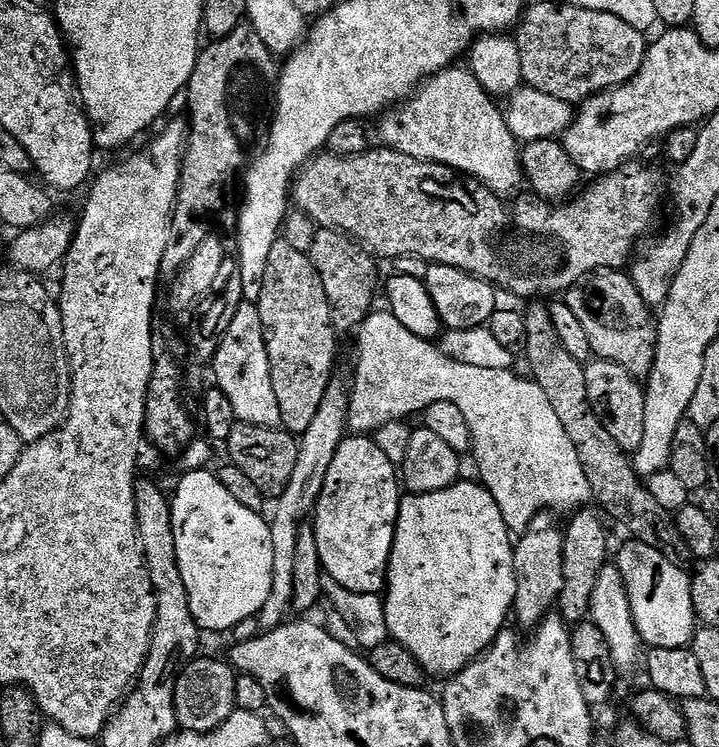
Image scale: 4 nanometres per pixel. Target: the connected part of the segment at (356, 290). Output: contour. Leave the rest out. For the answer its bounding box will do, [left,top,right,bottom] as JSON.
[310,228,380,333]

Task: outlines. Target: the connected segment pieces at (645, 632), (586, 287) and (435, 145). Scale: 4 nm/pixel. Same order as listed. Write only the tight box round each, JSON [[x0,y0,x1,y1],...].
[[614,539,698,649],[566,270,656,378],[380,66,522,197]]

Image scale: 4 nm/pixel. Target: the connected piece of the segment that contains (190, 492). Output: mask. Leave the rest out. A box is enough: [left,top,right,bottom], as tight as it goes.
[171,471,274,633]

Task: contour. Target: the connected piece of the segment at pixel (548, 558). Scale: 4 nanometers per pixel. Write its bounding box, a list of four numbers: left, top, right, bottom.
[514,511,564,630]

